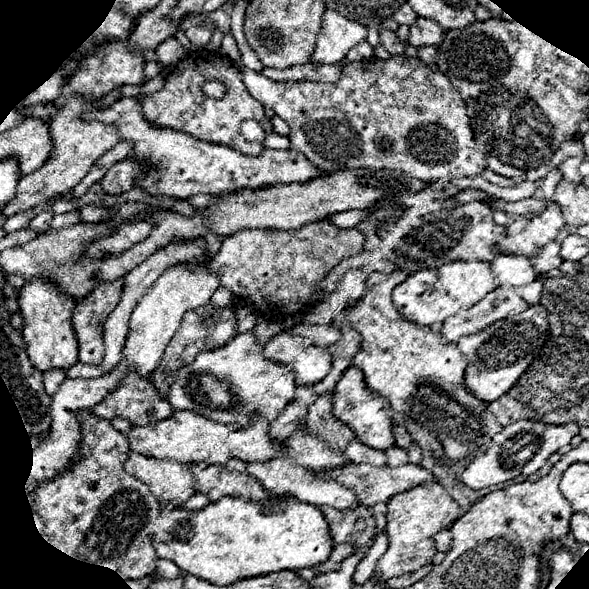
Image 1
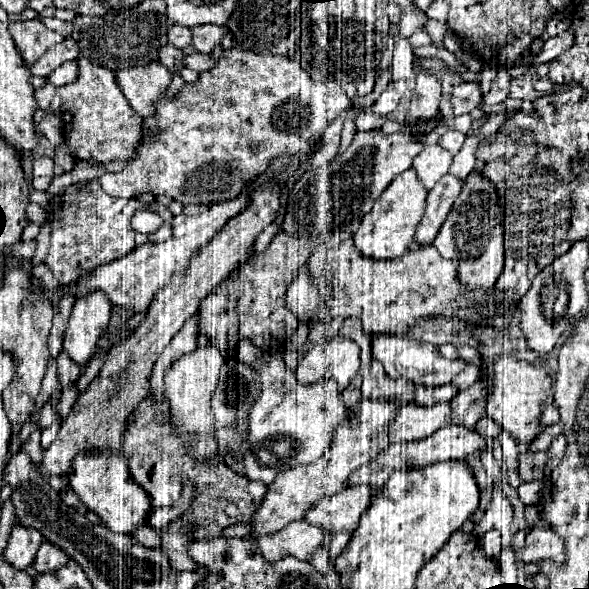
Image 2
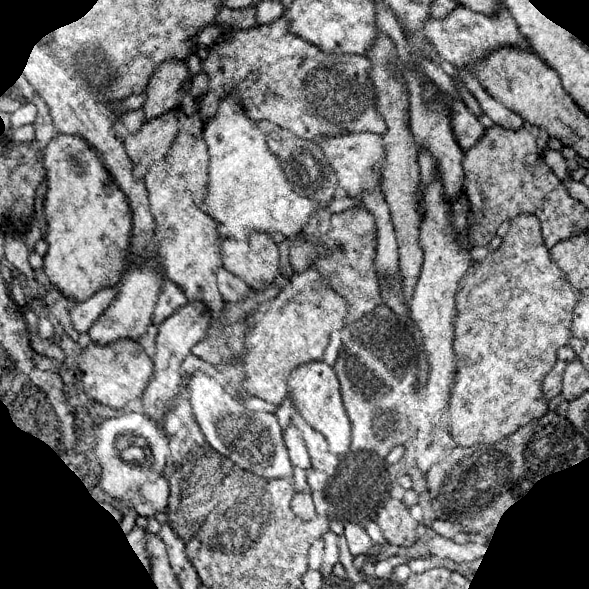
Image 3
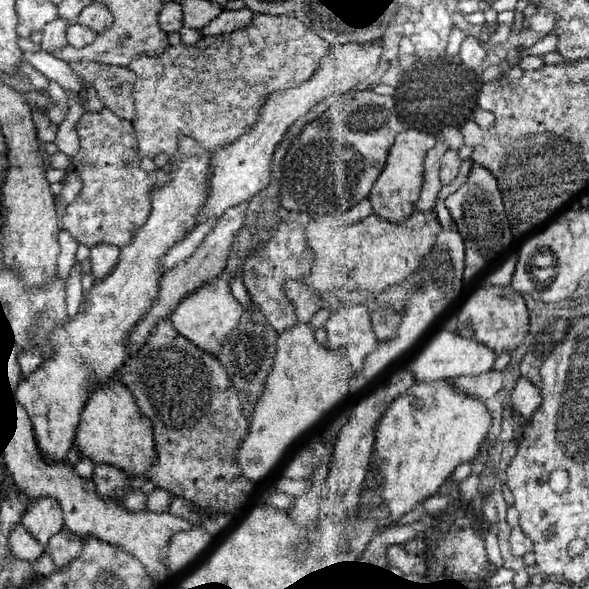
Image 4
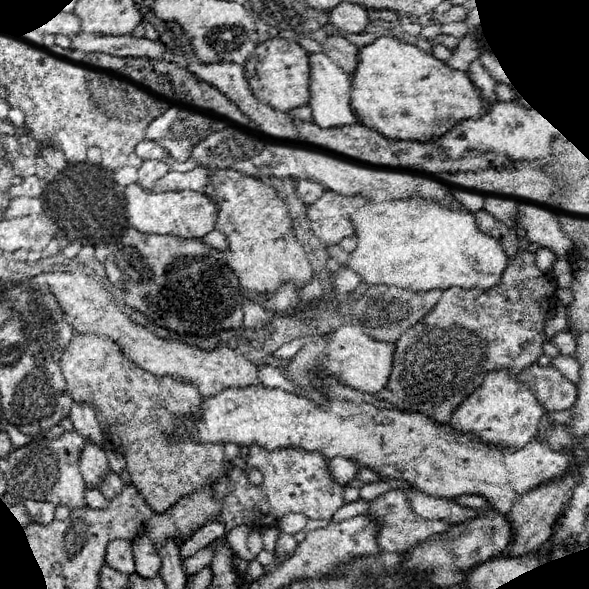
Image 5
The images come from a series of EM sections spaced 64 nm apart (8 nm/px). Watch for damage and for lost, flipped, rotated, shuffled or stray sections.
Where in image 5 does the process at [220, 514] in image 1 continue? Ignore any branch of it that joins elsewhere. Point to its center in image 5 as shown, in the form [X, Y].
[398, 90]

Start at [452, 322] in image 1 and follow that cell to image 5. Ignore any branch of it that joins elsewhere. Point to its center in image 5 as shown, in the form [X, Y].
[151, 171]

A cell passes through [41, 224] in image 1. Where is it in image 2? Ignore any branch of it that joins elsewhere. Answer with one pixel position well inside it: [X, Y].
[47, 415]

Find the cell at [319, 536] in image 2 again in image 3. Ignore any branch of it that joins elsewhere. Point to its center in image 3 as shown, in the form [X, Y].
[163, 92]

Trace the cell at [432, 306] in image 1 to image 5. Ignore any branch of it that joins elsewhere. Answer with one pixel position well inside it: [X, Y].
[189, 213]

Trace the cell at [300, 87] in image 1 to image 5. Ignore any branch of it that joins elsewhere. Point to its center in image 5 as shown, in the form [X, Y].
[135, 409]

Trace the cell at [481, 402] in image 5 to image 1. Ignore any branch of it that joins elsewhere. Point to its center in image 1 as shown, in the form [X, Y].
[48, 332]

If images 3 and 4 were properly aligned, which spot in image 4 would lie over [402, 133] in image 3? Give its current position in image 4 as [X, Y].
[154, 311]

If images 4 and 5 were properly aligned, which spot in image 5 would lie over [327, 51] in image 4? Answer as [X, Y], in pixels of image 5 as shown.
[82, 324]

